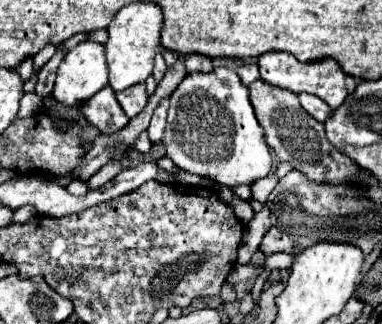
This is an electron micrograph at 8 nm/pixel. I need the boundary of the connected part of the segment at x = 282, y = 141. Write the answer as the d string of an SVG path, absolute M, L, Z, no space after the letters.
M262 78L254 80L248 86L248 90L250 90L250 102L254 106L256 118L266 132L266 142L282 162L292 164L296 170L304 172L312 182L324 182L324 184L328 182L328 186L338 186L348 178L366 180L366 172L360 170L346 154L336 150L326 140L324 124L316 122L300 106L300 100L296 94L278 86L268 86L268 82L264 82Z

